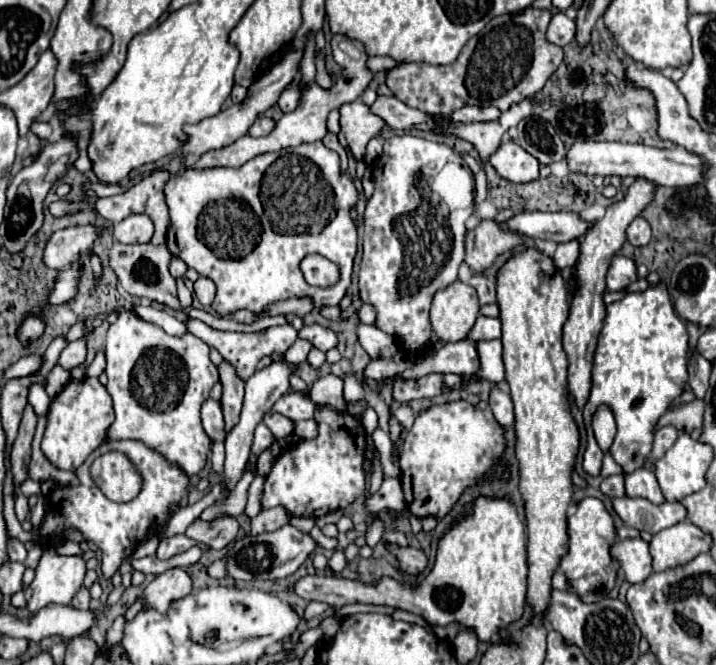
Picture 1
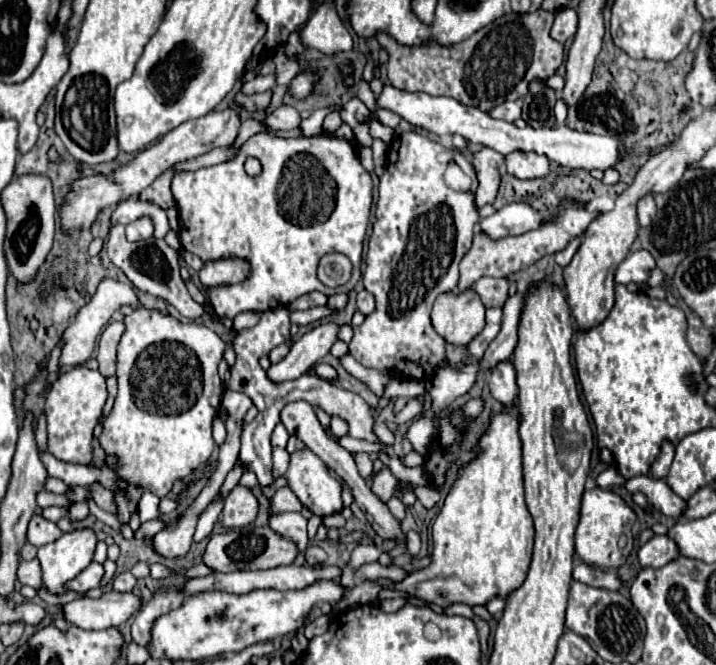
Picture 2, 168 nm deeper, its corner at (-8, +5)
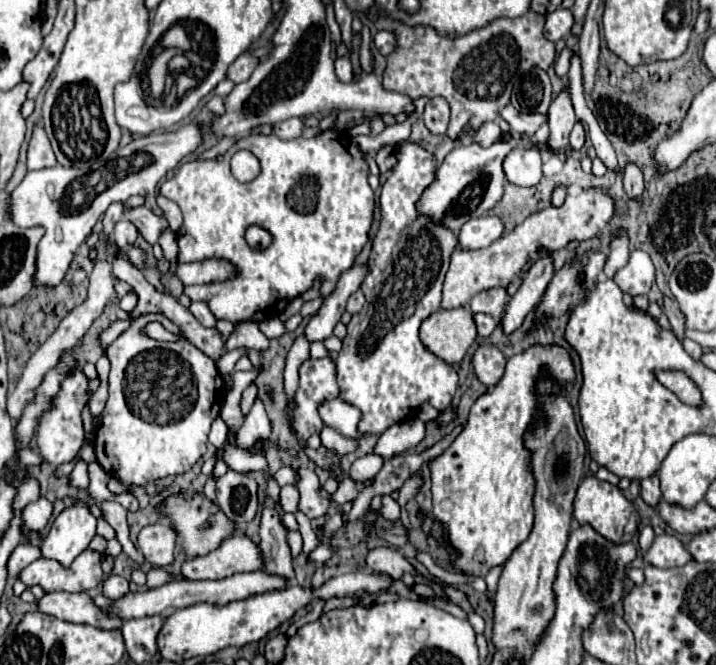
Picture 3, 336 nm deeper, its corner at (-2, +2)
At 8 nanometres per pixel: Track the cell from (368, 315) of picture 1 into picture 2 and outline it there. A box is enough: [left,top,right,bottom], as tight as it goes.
[357,291,375,315]

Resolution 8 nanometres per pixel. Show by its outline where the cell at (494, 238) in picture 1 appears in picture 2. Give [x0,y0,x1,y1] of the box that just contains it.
[459,199,597,291]

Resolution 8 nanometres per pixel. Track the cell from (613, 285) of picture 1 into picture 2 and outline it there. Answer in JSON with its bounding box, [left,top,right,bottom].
[615,249,655,283]

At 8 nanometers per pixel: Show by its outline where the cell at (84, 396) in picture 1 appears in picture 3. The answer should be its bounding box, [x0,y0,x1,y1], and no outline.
[37,370,91,466]

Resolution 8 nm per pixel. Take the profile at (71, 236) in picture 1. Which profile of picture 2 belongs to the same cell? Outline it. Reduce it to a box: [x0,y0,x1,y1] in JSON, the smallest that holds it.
[111,197,171,239]

